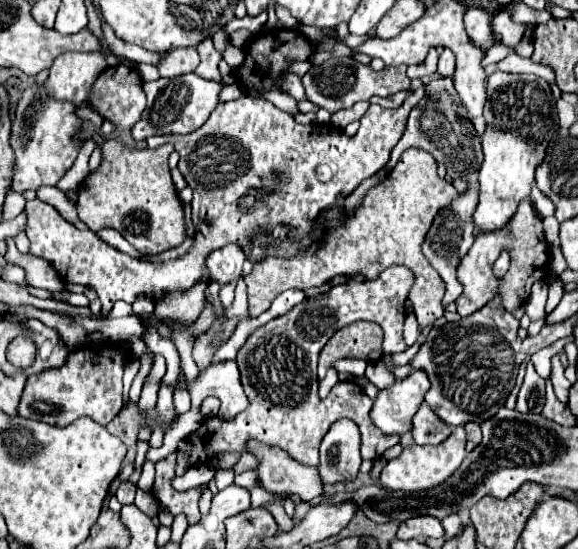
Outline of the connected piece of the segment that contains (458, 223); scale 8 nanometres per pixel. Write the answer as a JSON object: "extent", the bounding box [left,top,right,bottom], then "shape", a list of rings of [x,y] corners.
{"extent":[422,185,478,305],"shape":[[[472,185],[460,193],[448,207],[440,209],[438,215],[434,217],[432,221],[432,227],[430,231],[426,233],[426,239],[422,243],[422,253],[424,257],[430,261],[430,265],[438,271],[438,275],[442,277],[442,281],[446,283],[446,295],[442,299],[442,305],[448,305],[452,301],[456,301],[462,293],[462,285],[458,285],[456,281],[456,269],[458,269],[458,263],[460,259],[468,253],[468,249],[472,247],[474,243],[474,225],[470,221],[472,213],[474,213],[474,207],[478,205],[478,189],[474,189]]]}

